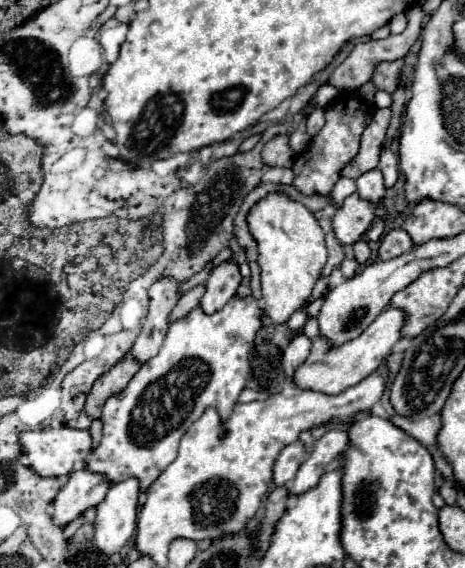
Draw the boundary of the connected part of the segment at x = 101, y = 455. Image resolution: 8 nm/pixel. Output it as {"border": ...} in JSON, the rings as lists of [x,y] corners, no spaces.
{"border":[[[234,296],[212,316],[196,308],[186,318],[170,324],[158,356],[140,366],[124,392],[106,400],[100,416],[102,442],[90,452],[86,468],[106,476],[112,484],[136,478],[140,492],[146,492],[176,458],[180,438],[206,408],[216,408],[222,420],[232,414],[240,392],[246,388],[248,354],[260,330],[260,320],[262,310],[256,298]]]}

